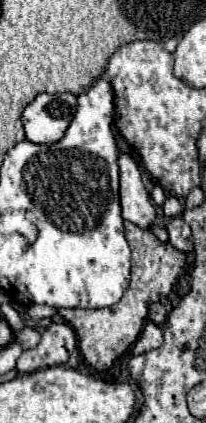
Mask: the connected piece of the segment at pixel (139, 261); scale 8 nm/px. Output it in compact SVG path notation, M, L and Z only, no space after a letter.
M128 220L124 222L124 230L126 230L128 244L132 248L132 280L118 304L114 304L110 308L100 308L100 310L84 310L84 308L54 310L48 306L30 306L24 312L26 324L42 320L44 316L54 316L58 312L66 320L66 324L76 332L82 356L96 370L108 370L112 366L112 362L136 342L138 334L142 332L142 328L146 324L148 306L158 302L162 296L168 296L168 292L172 290L172 284L176 282L176 278L182 272L184 258L186 258L184 252L172 248L170 244L166 244L166 246L160 244L152 232L138 228Z

